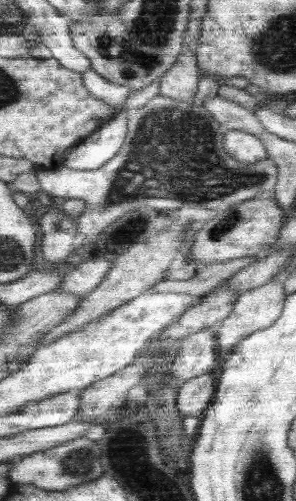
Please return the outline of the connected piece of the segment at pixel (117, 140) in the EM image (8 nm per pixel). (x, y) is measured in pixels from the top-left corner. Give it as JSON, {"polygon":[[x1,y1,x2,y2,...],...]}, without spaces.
{"polygon":[[121,111,107,125,107,131,99,131,75,143,66,152,65,166,77,171,99,169,111,159,125,141,128,133,127,112]]}

